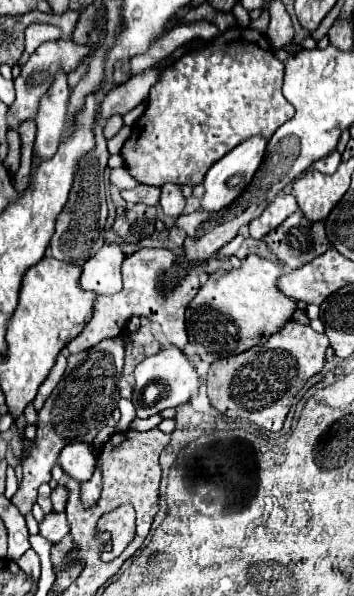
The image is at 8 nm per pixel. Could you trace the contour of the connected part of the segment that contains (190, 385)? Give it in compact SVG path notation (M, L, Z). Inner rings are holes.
M169 347L165 351L159 351L157 355L151 355L145 361L141 361L135 367L135 381L137 383L135 383L131 401L135 405L137 417L141 417L141 419L157 415L167 407L179 407L179 405L187 403L191 393L203 385L203 379L197 375L189 357L185 353L181 353L177 347Z

